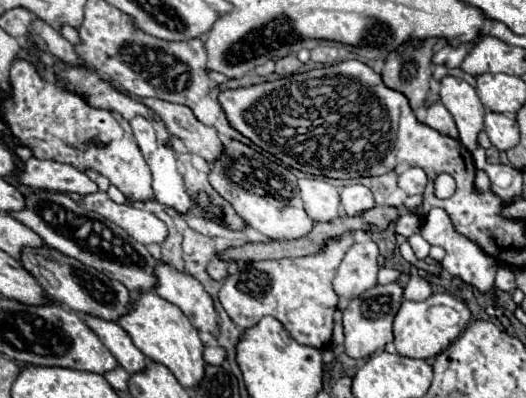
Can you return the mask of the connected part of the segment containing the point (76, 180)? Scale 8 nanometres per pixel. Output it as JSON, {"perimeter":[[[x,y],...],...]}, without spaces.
{"perimeter":[[[31,157],[17,175],[21,185],[45,191],[61,191],[61,193],[79,193],[87,195],[99,191],[97,185],[73,165],[57,163],[57,161],[39,161]]]}

